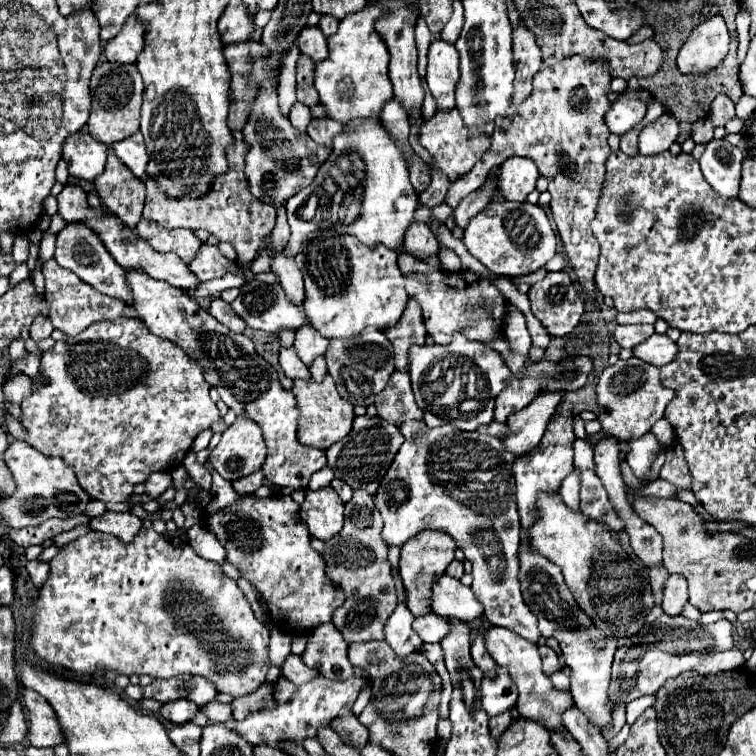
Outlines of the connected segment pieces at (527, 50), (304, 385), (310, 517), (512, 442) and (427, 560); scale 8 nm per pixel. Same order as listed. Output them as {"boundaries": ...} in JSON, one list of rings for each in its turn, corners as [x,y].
{"boundaries":[[[[519,20],[519,24],[513,28],[513,62],[515,62],[513,104],[519,106],[519,102],[523,102],[531,94],[533,76],[543,66],[539,44],[535,42],[531,30],[523,26],[523,20]]],[[[325,376],[321,384],[317,382],[299,382],[295,380],[295,398],[297,398],[297,408],[299,408],[299,442],[311,448],[327,450],[331,444],[339,442],[339,438],[345,438],[351,430],[353,424],[353,406],[343,400],[335,388],[335,382],[331,376]]],[[[331,486],[307,490],[299,516],[313,538],[327,542],[343,528],[343,502]]],[[[565,390],[537,394],[529,406],[511,414],[511,418],[507,420],[511,432],[503,438],[505,448],[511,454],[519,454],[519,456],[527,454],[529,450],[535,450],[535,446],[543,438],[547,422],[551,420],[555,408],[561,404],[565,394],[567,394]]],[[[423,530],[415,534],[415,538],[405,542],[399,568],[407,588],[407,608],[411,610],[413,616],[431,612],[431,586],[435,584],[435,578],[443,576],[445,566],[455,560],[455,550],[457,550],[455,540],[443,530]]]]}

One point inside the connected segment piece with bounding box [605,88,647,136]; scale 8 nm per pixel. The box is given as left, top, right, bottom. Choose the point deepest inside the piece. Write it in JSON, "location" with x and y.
{"location":[625,114]}

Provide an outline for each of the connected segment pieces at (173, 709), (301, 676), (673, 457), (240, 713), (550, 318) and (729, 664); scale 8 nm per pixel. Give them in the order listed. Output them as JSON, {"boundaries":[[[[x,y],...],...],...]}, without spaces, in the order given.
{"boundaries":[[[[167,702],[161,708],[161,716],[173,724],[185,724],[197,714],[197,710],[199,706],[195,706],[195,702]]],[[[295,654],[287,656],[287,660],[281,666],[281,672],[283,672],[283,676],[289,682],[293,682],[297,686],[301,686],[301,684],[305,684],[305,682],[309,682],[311,678],[317,676],[317,672],[311,670],[309,666],[305,666],[305,662],[301,660],[301,656],[295,656]]],[[[675,442],[667,450],[667,460],[665,460],[659,476],[663,480],[671,482],[675,488],[687,488],[687,490],[691,490],[691,474],[689,474],[687,462],[683,458],[683,448],[679,446],[679,442]]],[[[263,684],[259,690],[255,690],[251,694],[245,694],[245,696],[239,696],[231,702],[235,720],[243,720],[247,716],[247,712],[263,710],[263,708],[271,708],[271,706],[275,706],[273,684]]],[[[565,270],[549,272],[529,288],[527,296],[531,300],[531,312],[551,336],[569,336],[585,312],[585,302]]],[[[733,648],[733,650],[709,656],[707,660],[703,660],[703,664],[697,668],[697,672],[701,672],[701,674],[715,674],[715,672],[721,672],[721,670],[739,668],[743,662],[745,662],[745,658],[743,658],[741,650]]]]}

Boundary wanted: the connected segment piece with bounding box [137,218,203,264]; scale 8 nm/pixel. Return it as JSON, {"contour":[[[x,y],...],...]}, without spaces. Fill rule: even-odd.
{"contour":[[[141,218],[137,224],[139,236],[143,236],[157,252],[175,252],[185,264],[191,264],[195,254],[201,248],[201,240],[193,236],[191,230],[185,228],[173,228],[165,230],[157,226],[155,222],[149,222],[147,218]]]}

